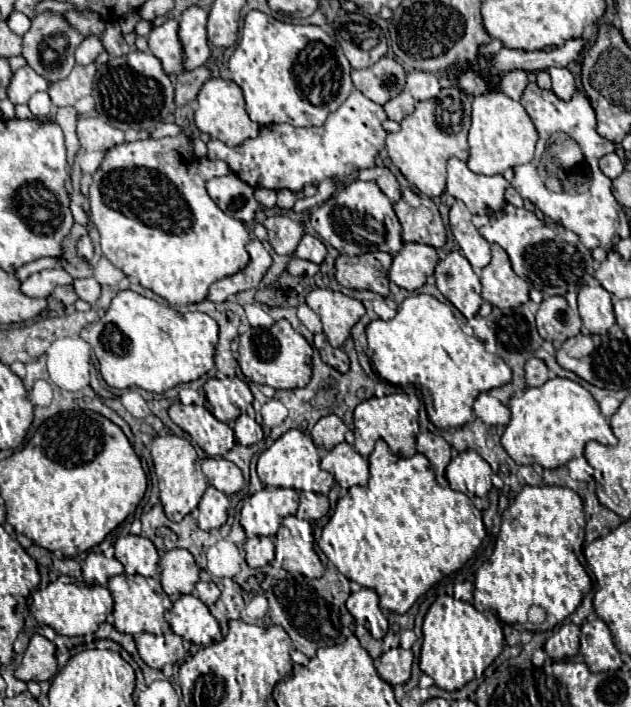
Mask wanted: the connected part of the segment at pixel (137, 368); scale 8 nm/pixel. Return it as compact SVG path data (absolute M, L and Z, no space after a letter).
M132 290L114 296L100 326L88 324L80 338L86 340L100 362L100 374L112 388L142 388L162 394L178 384L198 380L214 366L218 324L202 312L178 312Z

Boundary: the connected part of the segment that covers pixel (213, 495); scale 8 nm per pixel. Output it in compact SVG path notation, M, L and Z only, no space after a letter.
M210 486L198 504L198 510L200 510L198 528L206 530L206 532L220 528L222 524L226 524L228 508L230 508L230 500L226 498L226 494L218 492L214 486Z

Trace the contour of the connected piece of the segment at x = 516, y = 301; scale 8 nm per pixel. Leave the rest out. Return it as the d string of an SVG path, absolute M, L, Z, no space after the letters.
M492 244L492 262L482 268L482 298L498 308L516 308L530 300L528 284L514 274L508 254Z

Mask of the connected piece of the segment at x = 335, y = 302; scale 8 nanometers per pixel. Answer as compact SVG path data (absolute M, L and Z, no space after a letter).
M314 288L306 294L306 304L320 316L328 342L336 348L350 336L352 326L364 316L364 304L342 292Z

